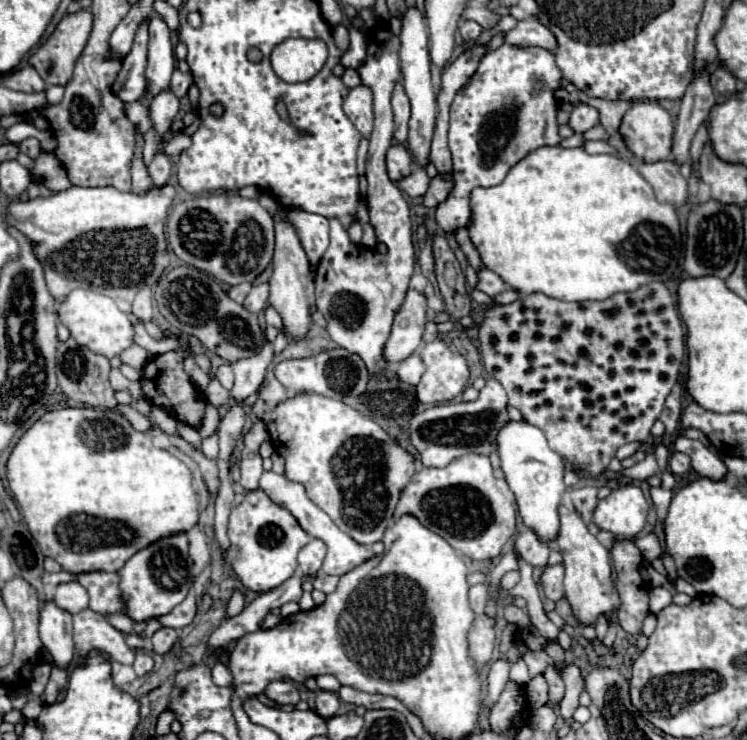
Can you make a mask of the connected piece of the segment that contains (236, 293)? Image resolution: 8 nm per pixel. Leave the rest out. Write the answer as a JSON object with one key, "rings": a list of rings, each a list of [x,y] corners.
{"rings":[[[239,283],[237,287],[231,287],[231,289],[227,291],[227,295],[229,295],[233,301],[237,301],[237,303],[243,303],[249,291],[251,291],[251,285],[249,285],[249,283]]]}

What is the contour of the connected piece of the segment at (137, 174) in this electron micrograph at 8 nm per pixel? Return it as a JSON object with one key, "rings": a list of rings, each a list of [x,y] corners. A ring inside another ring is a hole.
{"rings":[[[137,133],[137,149],[135,149],[135,159],[133,159],[133,169],[131,169],[131,173],[133,173],[133,191],[135,193],[143,193],[143,191],[153,187],[153,179],[149,177],[147,167],[143,163],[141,149],[143,149],[143,135]]]}

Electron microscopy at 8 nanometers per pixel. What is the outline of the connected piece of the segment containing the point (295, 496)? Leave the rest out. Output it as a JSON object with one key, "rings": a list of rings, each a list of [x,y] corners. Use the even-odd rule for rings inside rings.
{"rings":[[[265,471],[265,473],[261,475],[259,485],[261,485],[261,489],[267,491],[267,495],[269,495],[275,503],[287,507],[287,509],[293,513],[293,517],[299,521],[299,525],[301,525],[311,537],[321,539],[321,541],[327,545],[327,557],[325,557],[323,567],[321,567],[327,575],[345,575],[345,573],[349,573],[351,569],[359,567],[361,563],[365,563],[365,561],[369,561],[369,559],[373,557],[373,551],[371,551],[367,545],[361,545],[361,543],[357,543],[353,537],[345,535],[345,531],[341,531],[341,529],[329,519],[329,515],[327,515],[325,511],[321,511],[321,509],[305,495],[303,485],[293,483],[293,481],[289,481],[285,475],[277,475],[277,473],[273,473],[273,471]]]}

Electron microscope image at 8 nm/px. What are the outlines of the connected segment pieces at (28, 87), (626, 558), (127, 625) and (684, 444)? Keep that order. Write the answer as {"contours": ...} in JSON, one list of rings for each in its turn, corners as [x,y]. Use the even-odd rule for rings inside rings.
{"contours":[[[[23,67],[19,71],[13,71],[9,75],[3,77],[3,85],[13,89],[13,91],[23,91],[23,93],[39,93],[45,91],[47,85],[43,83],[43,79],[37,75],[37,71],[33,67]]],[[[617,539],[611,545],[611,561],[617,573],[617,591],[621,595],[619,625],[629,635],[641,633],[641,623],[649,615],[649,585],[639,569],[643,555],[629,539]]],[[[105,615],[107,617],[107,621],[115,627],[115,629],[119,629],[121,633],[125,633],[125,635],[129,635],[129,633],[139,633],[139,631],[143,631],[143,623],[135,623],[133,619],[129,619],[127,615]]],[[[677,437],[675,439],[675,451],[687,453],[693,461],[693,469],[701,475],[701,477],[709,477],[709,479],[721,479],[727,469],[723,465],[723,461],[719,457],[715,457],[701,441],[695,439],[687,439],[687,437]]]]}

